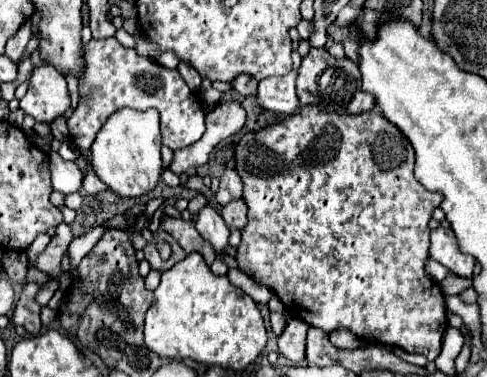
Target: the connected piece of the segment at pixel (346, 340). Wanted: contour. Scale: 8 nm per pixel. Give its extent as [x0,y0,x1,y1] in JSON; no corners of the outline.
[329,330,361,348]

